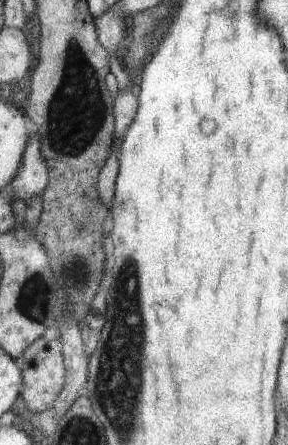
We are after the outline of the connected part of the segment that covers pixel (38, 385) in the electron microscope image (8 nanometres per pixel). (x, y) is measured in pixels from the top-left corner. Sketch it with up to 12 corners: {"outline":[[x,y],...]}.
{"outline":[[59,335],[19,358],[27,409],[46,412],[65,383]]}

